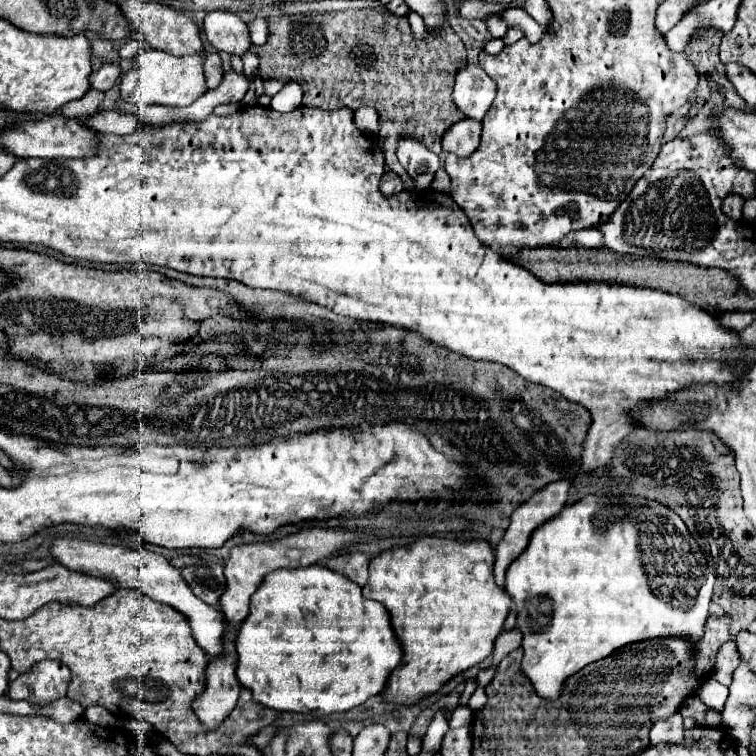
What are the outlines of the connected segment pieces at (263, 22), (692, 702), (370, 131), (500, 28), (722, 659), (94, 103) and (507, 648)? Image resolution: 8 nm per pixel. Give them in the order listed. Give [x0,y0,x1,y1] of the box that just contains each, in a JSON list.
[[249,17,269,45],[681,695,707,725],[355,107,379,135],[487,15,507,38],[713,641,739,685],[61,89,103,119],[491,629,523,665]]

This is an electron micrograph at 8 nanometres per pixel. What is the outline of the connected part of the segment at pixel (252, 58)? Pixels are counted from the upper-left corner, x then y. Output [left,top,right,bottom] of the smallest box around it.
[242,53,259,95]

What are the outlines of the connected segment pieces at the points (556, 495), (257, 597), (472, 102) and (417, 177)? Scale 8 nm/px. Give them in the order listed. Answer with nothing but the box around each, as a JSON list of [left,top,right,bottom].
[[495,479,571,587],[235,565,403,715],[453,63,495,121],[397,141,439,189]]

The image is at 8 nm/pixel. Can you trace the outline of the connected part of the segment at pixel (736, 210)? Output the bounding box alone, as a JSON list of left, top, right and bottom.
[723,195,745,219]

